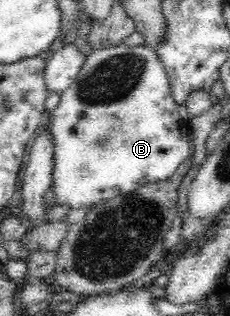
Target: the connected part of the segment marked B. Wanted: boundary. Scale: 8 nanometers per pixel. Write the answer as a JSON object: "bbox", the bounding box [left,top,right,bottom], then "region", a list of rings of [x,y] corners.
{"bbox":[49,43,193,210],"region":[[[122,43],[87,55],[74,84],[60,94],[60,103],[49,121],[54,138],[51,187],[56,204],[65,205],[70,210],[84,205],[95,206],[120,194],[132,194],[144,184],[168,179],[192,157],[193,150],[191,129],[180,117],[178,107],[156,49]]]}

